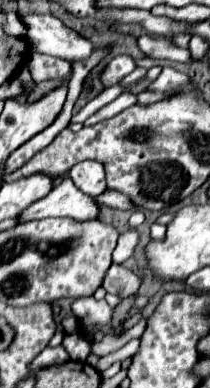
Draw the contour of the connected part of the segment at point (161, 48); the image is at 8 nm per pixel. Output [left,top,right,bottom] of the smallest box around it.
[137,34,192,69]

